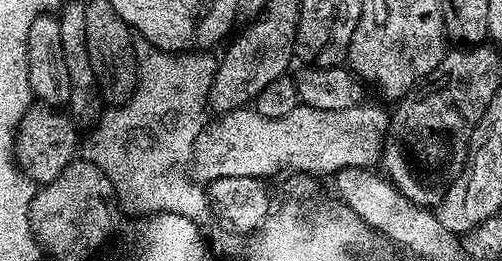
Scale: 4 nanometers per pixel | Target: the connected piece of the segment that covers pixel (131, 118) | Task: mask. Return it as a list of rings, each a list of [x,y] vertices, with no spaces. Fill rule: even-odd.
[[[144,40],[137,42],[136,52],[140,62],[136,90],[138,105],[126,103],[121,107],[110,107],[98,118],[92,129],[98,136],[96,164],[99,171],[109,179],[117,204],[123,210],[135,209],[141,215],[184,215],[184,219],[192,219],[199,227],[205,226],[205,221],[211,220],[206,189],[200,187],[189,172],[182,173],[182,168],[191,164],[194,144],[203,131],[202,116],[208,113],[210,88],[218,69],[218,61],[210,58],[211,54],[206,51],[167,53],[165,49],[158,49]]]

